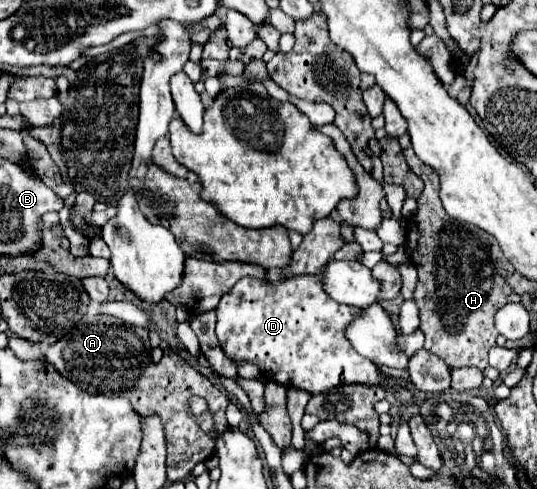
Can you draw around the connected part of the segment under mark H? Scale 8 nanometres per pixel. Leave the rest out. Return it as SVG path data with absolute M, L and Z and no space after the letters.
M413 148L403 150L407 164L425 182L425 190L417 200L417 212L407 224L407 242L411 264L419 272L413 300L421 314L421 332L425 334L425 350L439 356L449 368L475 366L481 372L489 368L487 354L495 346L497 330L493 326L495 312L521 298L507 286L495 270L489 256L489 234L471 226L453 222L439 202L439 178L435 170L423 164Z

